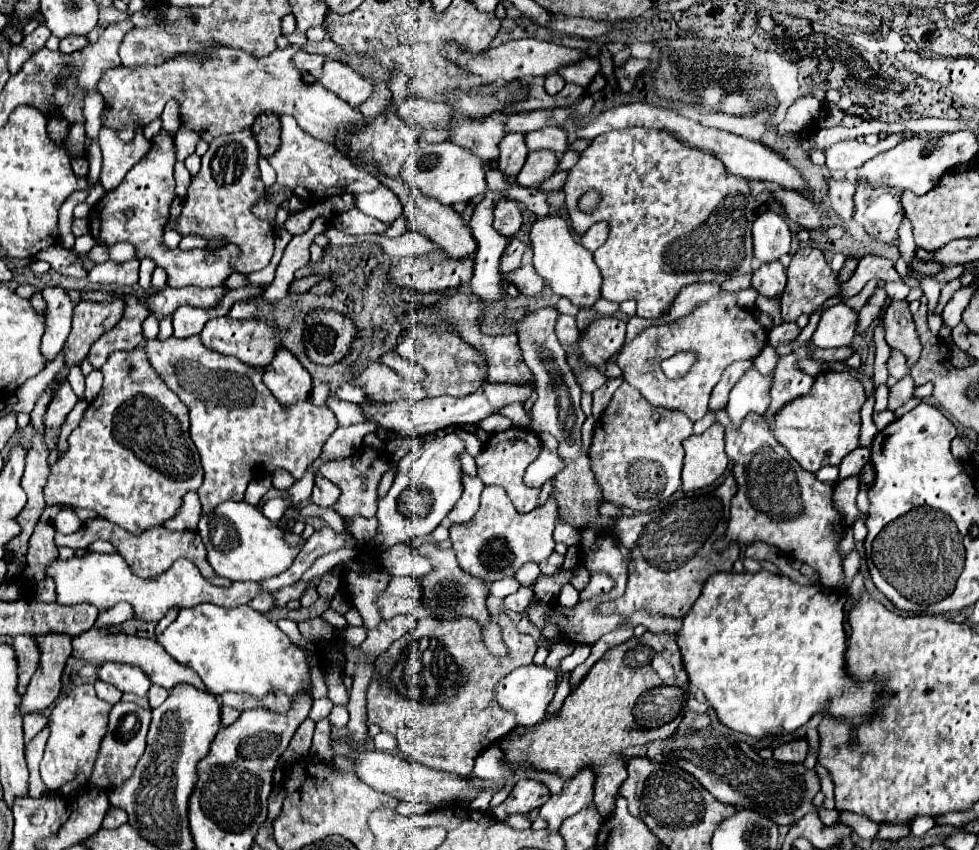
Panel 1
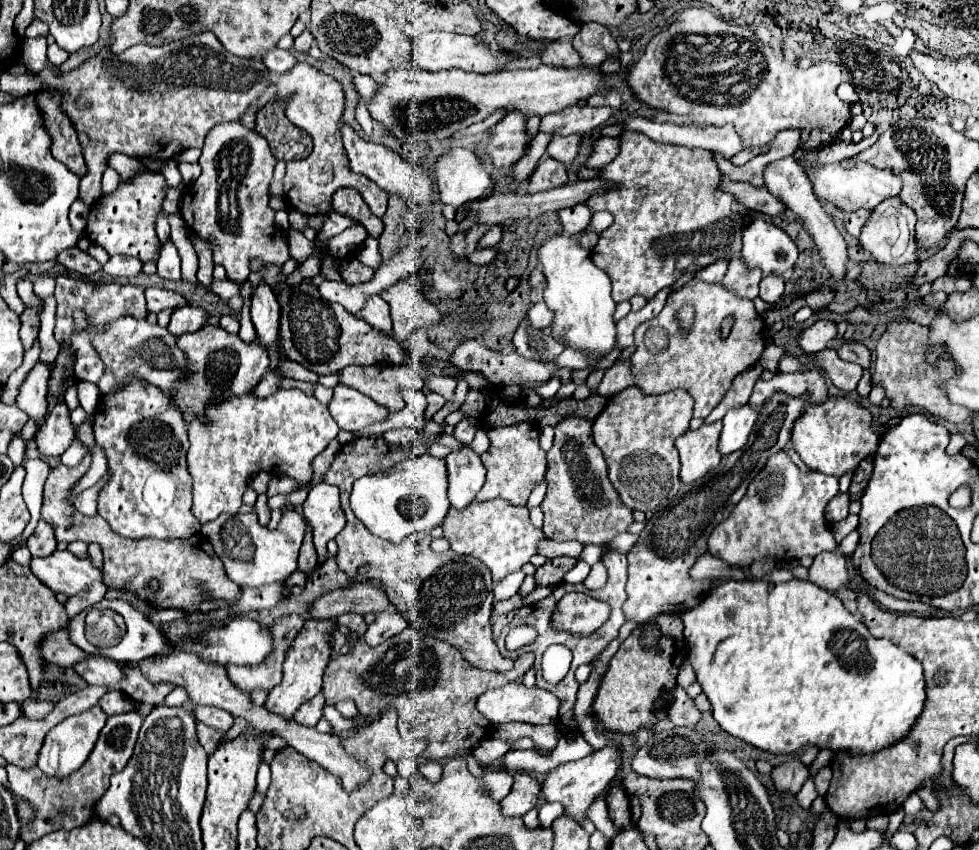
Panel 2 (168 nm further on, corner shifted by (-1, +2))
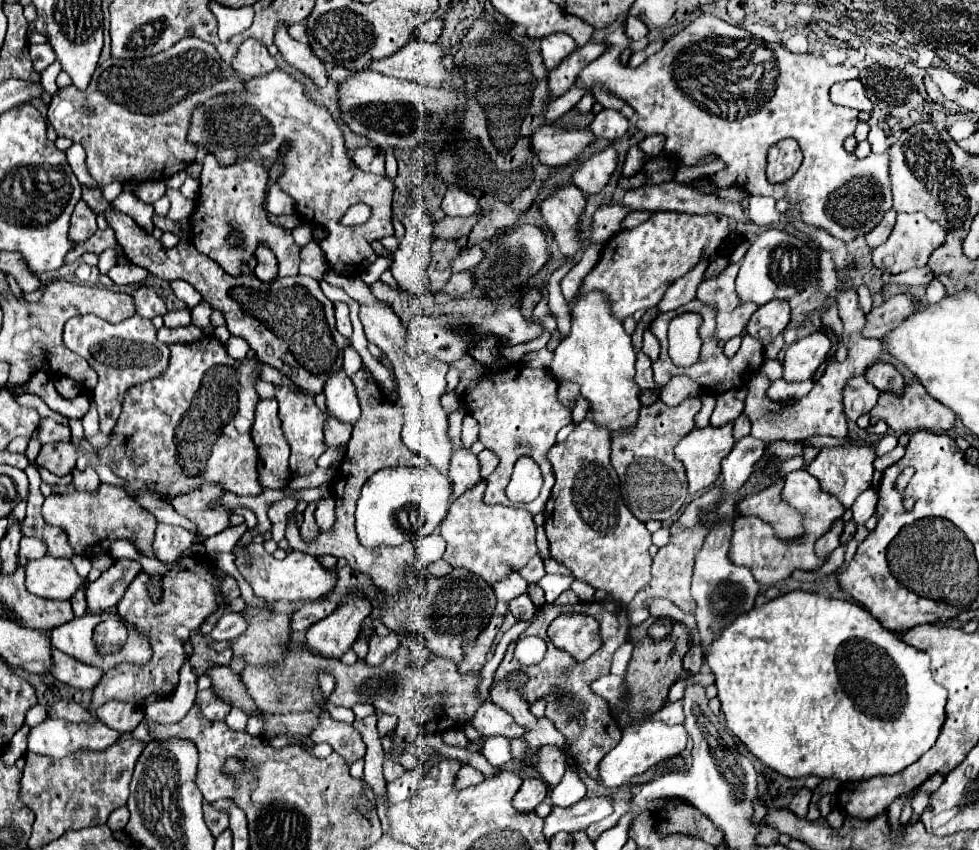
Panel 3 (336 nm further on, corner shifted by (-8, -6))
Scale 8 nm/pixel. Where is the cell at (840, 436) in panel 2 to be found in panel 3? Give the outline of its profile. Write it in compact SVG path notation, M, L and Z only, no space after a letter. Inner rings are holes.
M849 442L847 446L835 446L835 448L821 448L817 458L807 466L809 474L815 476L825 492L831 492L839 498L839 502L845 508L851 508L855 498L867 490L873 478L873 458L875 458L875 448L871 444L857 446L855 442Z

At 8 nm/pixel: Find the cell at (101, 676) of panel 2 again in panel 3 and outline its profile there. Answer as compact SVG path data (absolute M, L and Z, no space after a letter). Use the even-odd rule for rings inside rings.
M53 650L53 668L51 668L51 674L73 686L73 688L81 688L81 690L93 690L93 686L99 682L99 676L103 676L103 670L101 668L95 668L95 666L87 666L87 664L81 664L79 660L59 652L59 650Z

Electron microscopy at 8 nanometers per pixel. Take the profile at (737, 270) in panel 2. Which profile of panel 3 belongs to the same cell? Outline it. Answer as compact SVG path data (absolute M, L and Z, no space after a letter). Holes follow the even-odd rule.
M729 264L717 278L703 280L697 288L697 298L713 302L717 306L717 340L729 340L739 336L747 326L751 314L759 308L757 304L743 304L735 290L735 276L739 272L739 264Z

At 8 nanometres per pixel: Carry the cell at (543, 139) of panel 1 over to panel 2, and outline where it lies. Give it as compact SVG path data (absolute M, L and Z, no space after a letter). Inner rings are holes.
M572 134L572 136L554 136L552 142L548 144L548 156L562 162L562 164L572 164L574 158L580 152L580 142L582 134Z

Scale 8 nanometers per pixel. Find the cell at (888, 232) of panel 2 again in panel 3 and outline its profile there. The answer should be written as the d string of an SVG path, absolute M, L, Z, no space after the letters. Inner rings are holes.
M897 214L897 222L895 228L891 232L891 236L887 238L887 242L883 242L881 246L877 246L873 250L873 264L881 270L887 270L887 262L889 262L889 272L897 274L897 272L907 272L911 268L923 268L929 260L929 254L945 240L945 230L937 224L927 220L927 216L923 214Z

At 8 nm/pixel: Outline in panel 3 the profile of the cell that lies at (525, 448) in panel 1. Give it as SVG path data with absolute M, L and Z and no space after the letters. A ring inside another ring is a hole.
M515 362L505 370L487 372L479 380L479 384L467 394L465 404L469 408L469 414L479 422L479 440L485 448L493 450L499 456L499 466L487 478L487 488L483 496L485 504L515 504L507 498L505 488L511 480L515 460L521 456L531 456L539 464L545 482L541 494L533 502L519 502L519 506L523 506L531 514L543 512L555 482L555 476L551 476L551 464L547 464L547 448L555 444L555 434L573 420L571 410L557 402L557 386L559 384L551 370L535 370L521 362Z

